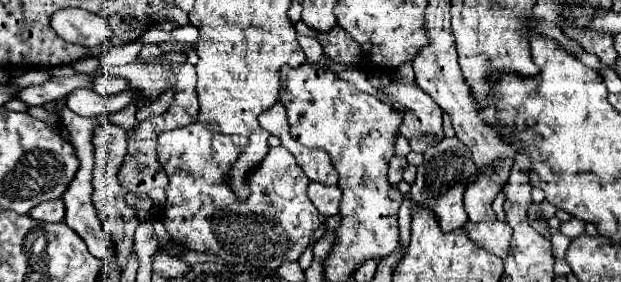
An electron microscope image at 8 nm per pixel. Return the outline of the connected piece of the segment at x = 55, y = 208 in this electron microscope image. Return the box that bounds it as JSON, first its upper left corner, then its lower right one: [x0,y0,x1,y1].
[31,200,63,222]

